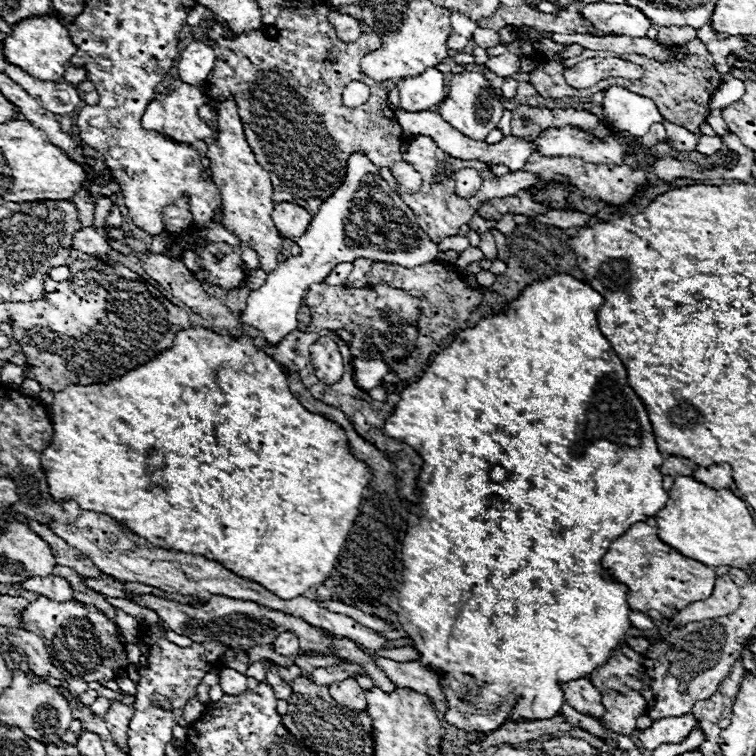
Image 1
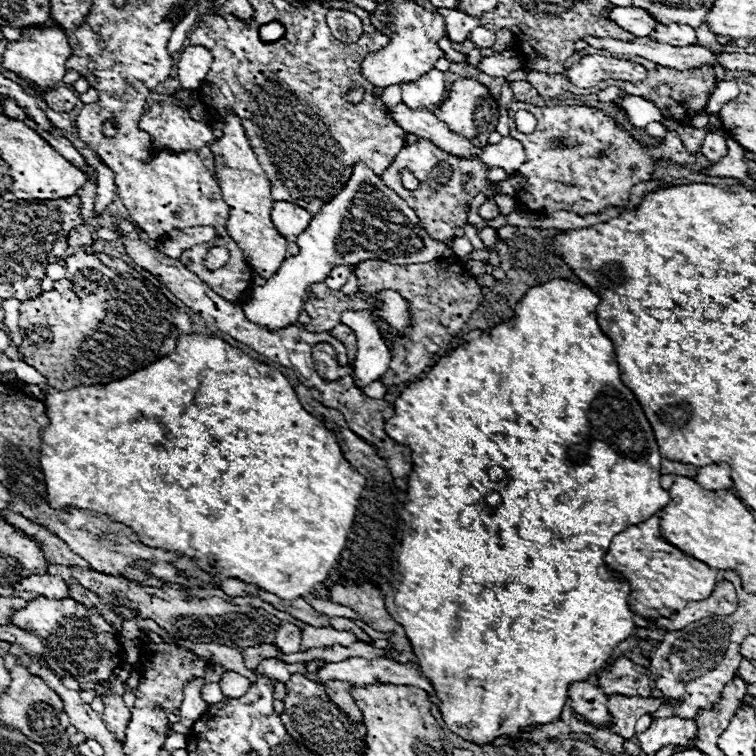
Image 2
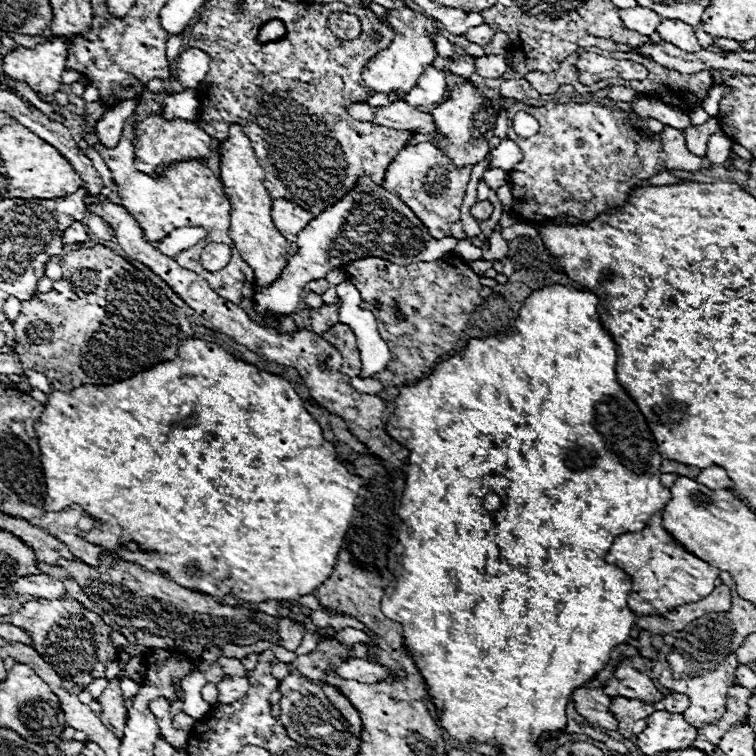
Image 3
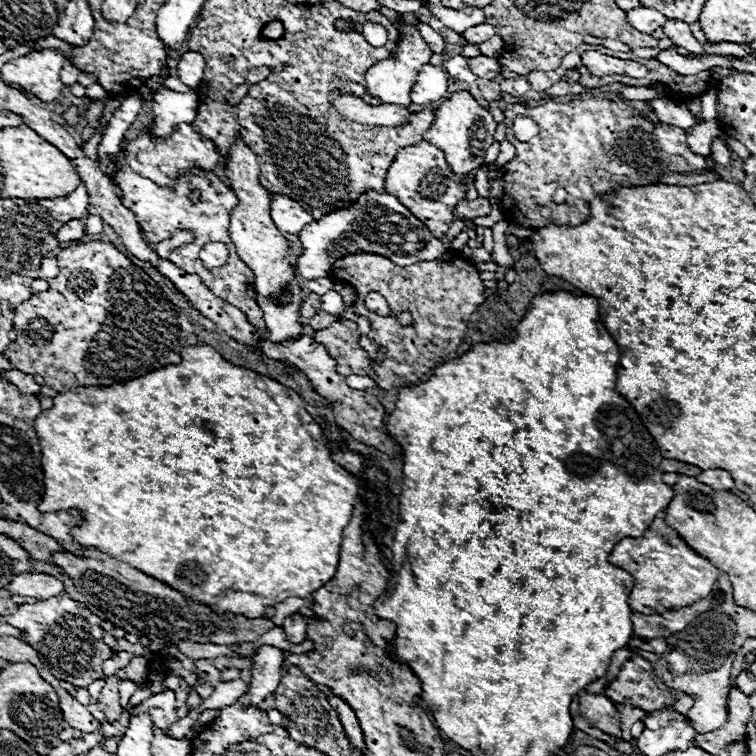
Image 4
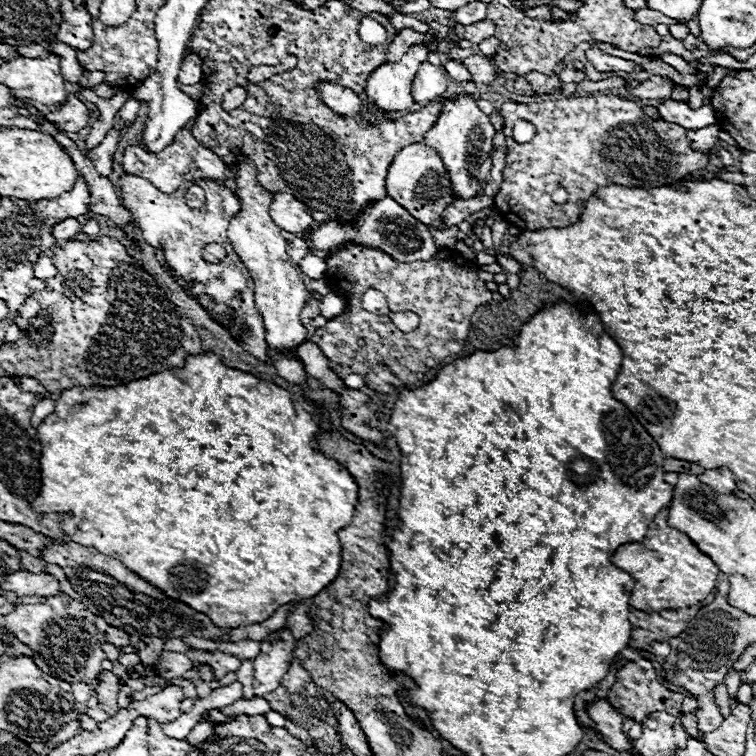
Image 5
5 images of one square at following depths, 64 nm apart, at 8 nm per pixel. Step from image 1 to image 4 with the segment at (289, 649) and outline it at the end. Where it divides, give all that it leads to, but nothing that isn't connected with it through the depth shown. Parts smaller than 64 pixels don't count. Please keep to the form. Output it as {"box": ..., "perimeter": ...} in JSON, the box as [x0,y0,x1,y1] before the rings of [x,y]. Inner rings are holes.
{"box":[282,614,308,644],"perimeter":[[[290,614],[284,620],[284,624],[282,624],[282,630],[286,634],[286,640],[292,642],[292,644],[300,644],[304,640],[306,628],[308,628],[308,624],[306,624],[306,620],[304,620],[302,614]]]}

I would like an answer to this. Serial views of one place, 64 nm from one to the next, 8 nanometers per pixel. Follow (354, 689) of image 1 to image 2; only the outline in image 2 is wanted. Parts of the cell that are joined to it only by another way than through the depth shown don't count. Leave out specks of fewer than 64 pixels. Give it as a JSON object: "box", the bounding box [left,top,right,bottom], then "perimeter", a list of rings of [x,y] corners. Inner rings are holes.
{"box":[324,680,362,722],"perimeter":[[[328,680],[328,682],[324,682],[324,688],[326,688],[326,694],[330,696],[330,700],[332,700],[344,714],[348,714],[354,722],[360,722],[360,720],[362,720],[362,712],[360,712],[360,708],[356,706],[356,702],[354,702],[352,696],[350,696],[350,684],[348,684],[348,682]]]}

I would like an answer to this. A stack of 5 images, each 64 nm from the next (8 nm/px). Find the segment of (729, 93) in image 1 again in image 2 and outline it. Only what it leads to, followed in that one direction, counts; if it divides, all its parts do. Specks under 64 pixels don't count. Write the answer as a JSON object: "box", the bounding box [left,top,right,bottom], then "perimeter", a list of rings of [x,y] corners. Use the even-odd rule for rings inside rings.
{"box":[708,80,740,114],"perimeter":[[[722,80],[722,82],[718,82],[718,84],[716,84],[716,90],[712,92],[710,104],[708,104],[710,114],[718,114],[720,108],[722,108],[728,100],[732,100],[732,98],[738,96],[738,92],[740,92],[740,90],[738,90],[738,86],[736,86],[734,80]]]}

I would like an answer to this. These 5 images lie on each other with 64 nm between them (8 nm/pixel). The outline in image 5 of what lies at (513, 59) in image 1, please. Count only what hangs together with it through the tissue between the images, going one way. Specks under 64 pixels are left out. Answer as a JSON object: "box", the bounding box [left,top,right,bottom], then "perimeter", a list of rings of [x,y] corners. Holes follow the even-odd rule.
{"box":[462,54,496,84],"perimeter":[[[474,54],[474,56],[464,58],[462,64],[466,66],[466,70],[470,72],[472,82],[476,82],[476,84],[490,84],[496,78],[494,64],[488,58],[482,58],[482,56]]]}

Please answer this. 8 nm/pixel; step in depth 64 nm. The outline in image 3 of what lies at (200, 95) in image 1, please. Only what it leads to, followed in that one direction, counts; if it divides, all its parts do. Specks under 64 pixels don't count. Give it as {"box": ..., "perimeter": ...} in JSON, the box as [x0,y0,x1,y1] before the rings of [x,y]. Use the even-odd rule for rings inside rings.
{"box":[132,114,214,178],"perimeter":[[[154,114],[140,122],[140,126],[136,128],[136,142],[132,144],[136,150],[136,170],[144,170],[144,174],[156,174],[158,178],[164,172],[164,166],[170,166],[172,162],[184,162],[188,158],[198,158],[198,160],[210,158],[212,154],[210,144],[214,144],[214,140],[194,122],[186,120],[166,122],[162,116]]]}

